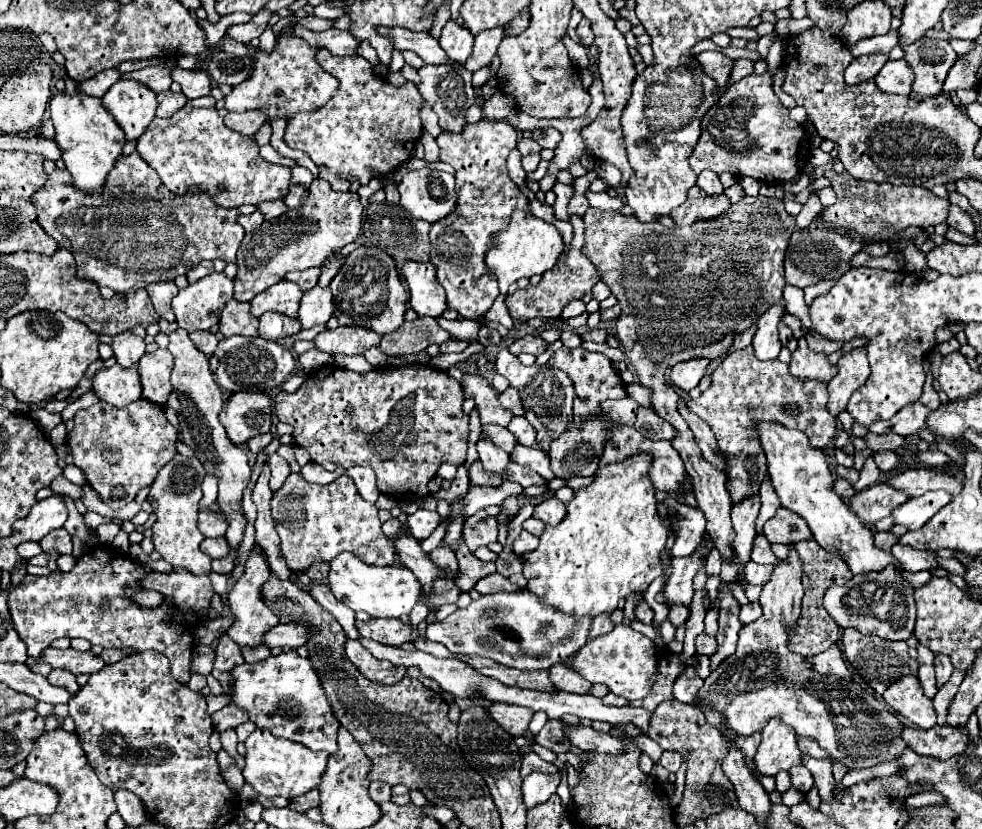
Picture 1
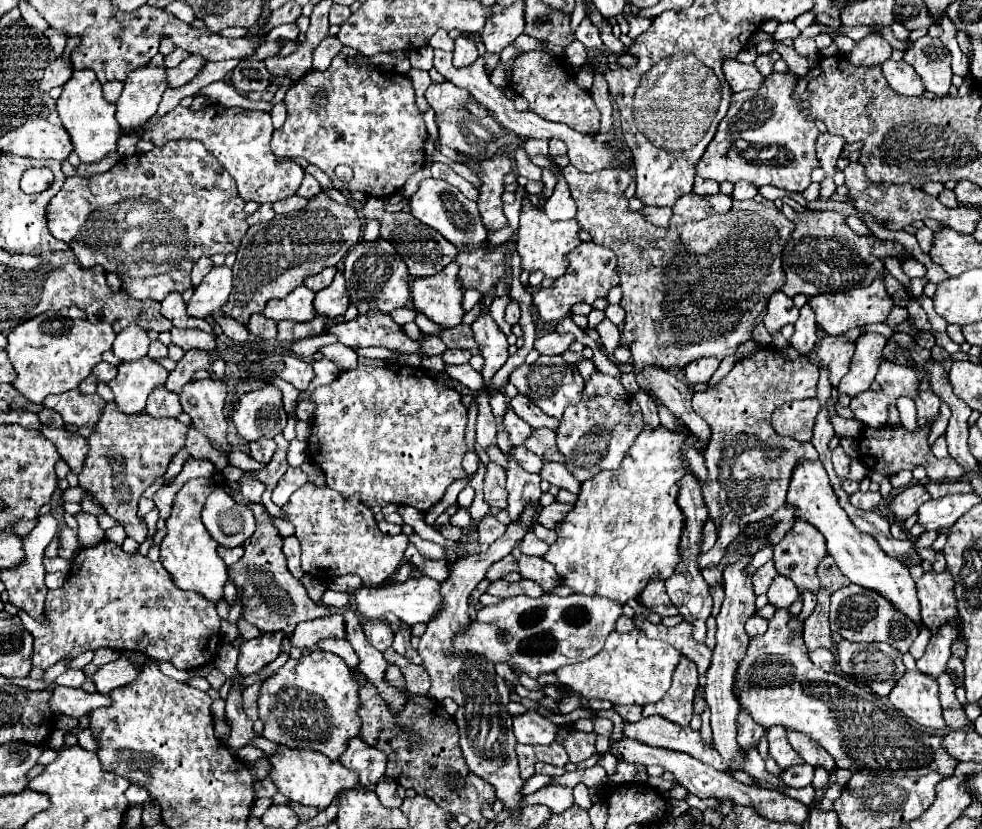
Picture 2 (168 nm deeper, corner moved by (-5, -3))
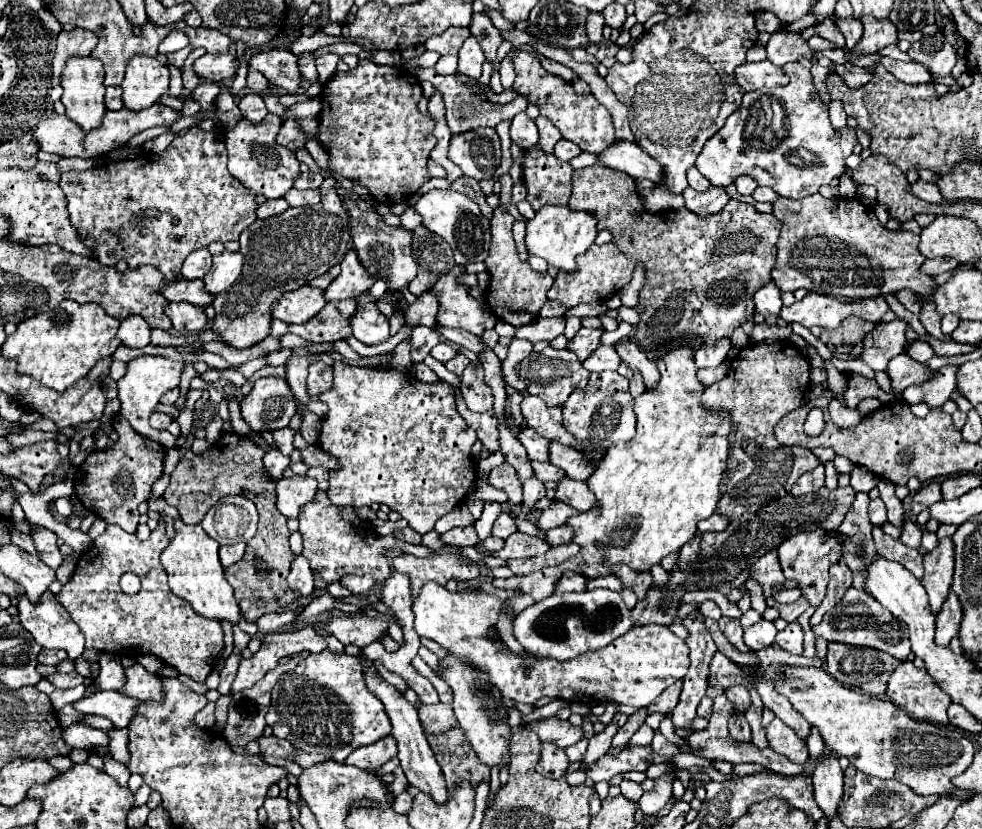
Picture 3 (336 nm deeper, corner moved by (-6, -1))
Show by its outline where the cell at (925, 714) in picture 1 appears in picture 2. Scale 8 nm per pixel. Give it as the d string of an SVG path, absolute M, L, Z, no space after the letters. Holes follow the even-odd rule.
M918 670L906 672L890 692L890 702L910 720L924 728L942 730L946 722L938 702L938 682Z

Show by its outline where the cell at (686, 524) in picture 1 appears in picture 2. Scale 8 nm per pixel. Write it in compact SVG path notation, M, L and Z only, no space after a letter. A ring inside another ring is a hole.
M708 518L702 530L702 542L700 542L700 552L708 552L716 542L716 532L714 532L714 522Z

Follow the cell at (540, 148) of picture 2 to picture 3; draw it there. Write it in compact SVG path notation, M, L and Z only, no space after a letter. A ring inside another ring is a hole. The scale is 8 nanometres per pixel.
M539 116L535 122L539 128L539 146L543 148L543 152L553 152L553 146L563 138L561 132L543 116Z

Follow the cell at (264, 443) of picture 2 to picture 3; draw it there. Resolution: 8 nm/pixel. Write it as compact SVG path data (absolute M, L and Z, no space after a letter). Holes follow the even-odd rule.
M271 448L271 450L267 452L267 456L263 458L263 462L265 462L265 468L267 468L267 472L271 474L271 478L273 478L275 482L283 478L285 468L291 464L289 456L279 454L279 450L275 450L275 448Z

